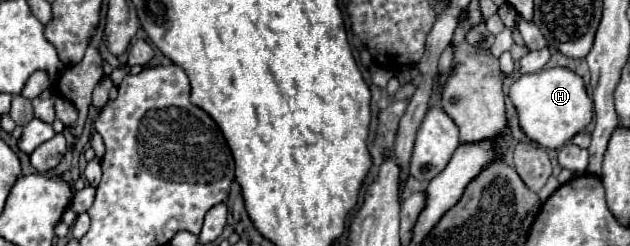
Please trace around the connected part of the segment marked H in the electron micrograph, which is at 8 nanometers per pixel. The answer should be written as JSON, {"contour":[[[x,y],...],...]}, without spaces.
{"contour":[[[543,68],[517,78],[509,88],[521,130],[543,148],[561,148],[593,118],[593,102],[585,92],[581,76],[569,68]]]}

